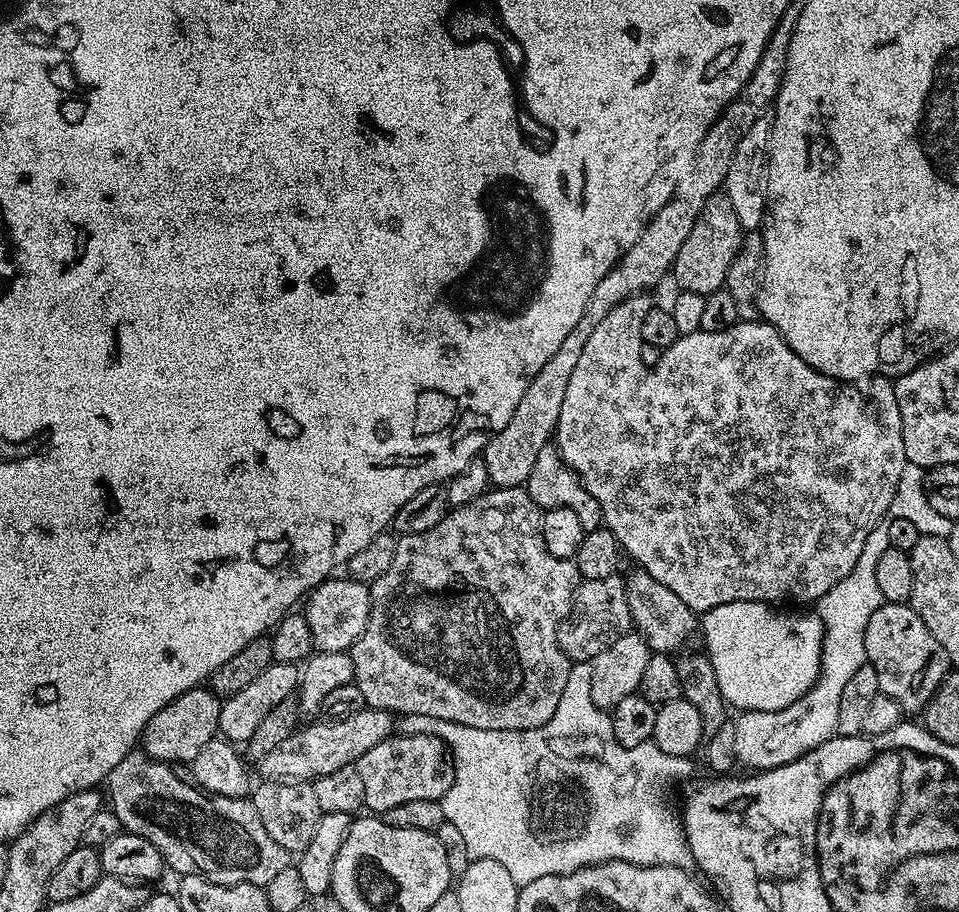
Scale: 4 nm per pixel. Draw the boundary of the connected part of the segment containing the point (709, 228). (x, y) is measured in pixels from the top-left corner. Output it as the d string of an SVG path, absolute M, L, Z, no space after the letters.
M721 190L706 198L698 214L698 222L694 222L686 242L682 242L682 250L678 250L678 258L671 266L674 276L676 272L679 287L686 292L697 292L702 297L724 287L730 262L734 262L734 254L738 254L744 234L745 229L741 228L738 222L738 214L734 214L734 205L727 192Z

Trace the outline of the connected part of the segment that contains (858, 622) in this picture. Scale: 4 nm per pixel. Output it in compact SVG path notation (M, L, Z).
M881 522L874 526L874 530L870 530L870 538L866 538L866 546L862 546L862 554L854 570L850 570L850 574L846 574L846 578L842 578L842 582L833 586L818 602L818 615L824 623L824 640L820 655L820 676L812 690L782 710L744 712L735 719L734 752L740 764L750 766L752 770L777 768L816 749L835 735L842 689L858 671L858 666L865 664L868 658L866 626L870 622L870 614L874 614L874 610L885 603L882 590L878 590L877 567L878 558L886 554L888 547L888 525Z

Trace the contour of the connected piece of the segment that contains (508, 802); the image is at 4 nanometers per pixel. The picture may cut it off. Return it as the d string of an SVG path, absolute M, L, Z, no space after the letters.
M573 663L570 676L566 678L566 686L562 689L562 698L558 698L558 708L554 710L554 714L548 722L530 730L478 730L474 726L462 726L458 722L448 722L442 718L430 718L429 716L404 716L401 724L399 721L398 728L401 733L424 732L428 736L436 736L443 744L447 744L454 766L454 782L450 786L450 790L446 790L446 794L439 801L444 819L462 833L469 861L502 862L502 866L506 866L510 878L514 878L514 882L518 886L534 882L534 878L560 876L563 872L572 872L575 868L603 863L609 859L625 860L631 864L645 864L646 866L673 864L675 868L682 869L687 869L692 864L692 855L681 825L677 821L675 824L664 813L663 806L656 804L654 797L648 796L648 784L654 783L656 779L664 780L667 776L674 775L682 764L681 757L662 754L662 750L658 750L658 746L651 742L639 744L633 748L623 748L614 738L611 715L605 709L594 706L594 700L590 698L591 677L591 663Z

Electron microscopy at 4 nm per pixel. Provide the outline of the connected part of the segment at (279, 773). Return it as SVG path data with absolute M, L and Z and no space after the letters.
M367 706L358 714L350 714L350 718L320 718L315 722L308 722L305 728L297 727L292 731L286 742L282 742L278 750L273 750L262 761L263 775L268 778L291 778L296 782L315 782L326 774L334 774L334 770L353 767L356 760L366 754L366 750L378 746L378 742L393 735L393 732L393 713Z

